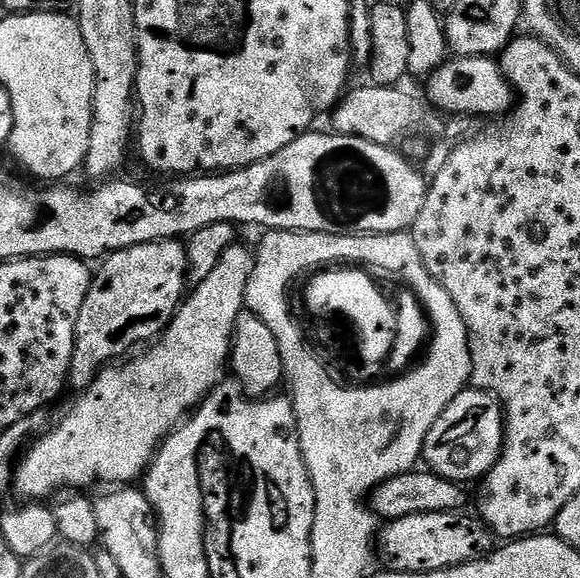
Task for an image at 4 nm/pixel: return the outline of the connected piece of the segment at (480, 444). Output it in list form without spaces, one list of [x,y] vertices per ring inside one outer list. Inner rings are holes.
[[[467,389],[461,391],[440,413],[432,433],[424,441],[422,459],[434,474],[451,479],[453,483],[469,484],[469,479],[481,480],[502,456],[502,444],[506,441],[506,425],[502,404],[488,391]]]

